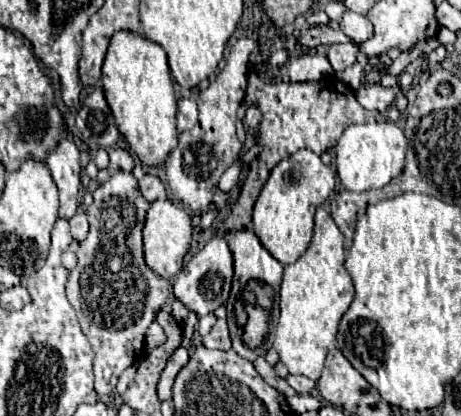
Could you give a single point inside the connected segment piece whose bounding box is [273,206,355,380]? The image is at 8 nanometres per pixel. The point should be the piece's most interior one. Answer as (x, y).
(316, 291)

